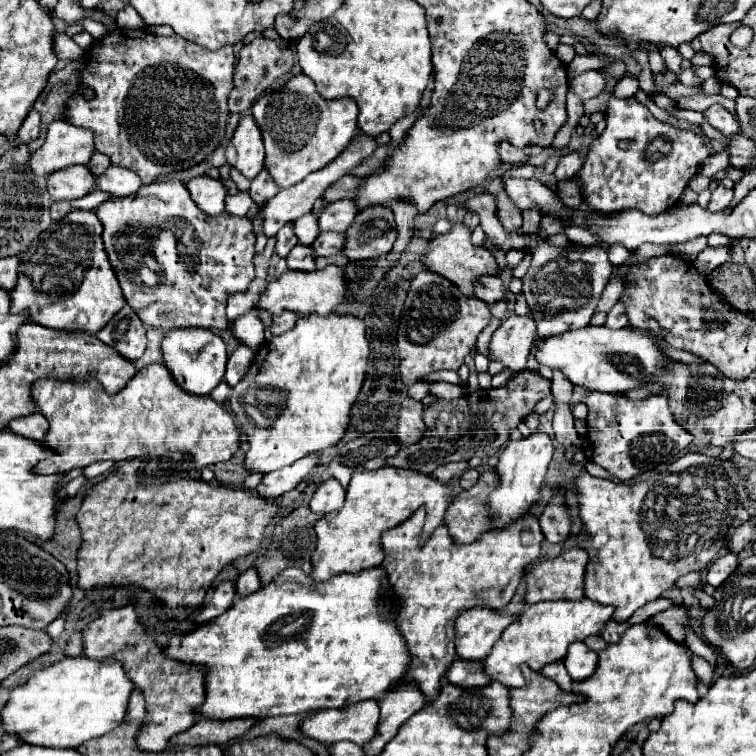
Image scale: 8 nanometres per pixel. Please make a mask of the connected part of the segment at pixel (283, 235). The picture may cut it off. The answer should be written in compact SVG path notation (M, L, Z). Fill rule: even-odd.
M290 223L290 225L286 225L286 227L276 235L276 253L278 253L280 257L286 257L296 243L298 243L298 241L296 241L296 235L294 235L292 223Z

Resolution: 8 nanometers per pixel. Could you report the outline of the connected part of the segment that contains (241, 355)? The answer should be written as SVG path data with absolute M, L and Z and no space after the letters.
M238 345L238 349L232 353L232 357L228 359L228 365L226 365L226 375L224 375L224 381L234 387L242 381L242 377L246 375L250 363L254 359L254 351L246 349L244 345Z

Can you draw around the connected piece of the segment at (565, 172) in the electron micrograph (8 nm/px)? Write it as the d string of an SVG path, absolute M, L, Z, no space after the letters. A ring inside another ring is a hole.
M568 153L568 155L564 155L564 157L560 159L560 163L558 163L556 171L554 171L554 177L556 177L558 181L572 179L572 177L580 171L582 163L584 163L584 161L580 159L580 155L576 155L576 153Z

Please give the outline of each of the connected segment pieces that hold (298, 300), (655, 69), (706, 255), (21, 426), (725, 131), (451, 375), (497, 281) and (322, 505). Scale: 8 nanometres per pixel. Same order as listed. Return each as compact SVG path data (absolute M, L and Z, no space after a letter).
M328 265L320 271L286 271L278 279L270 281L268 287L260 293L260 299L254 303L256 309L268 311L272 317L280 315L280 311L294 311L298 315L330 315L334 307L346 301L346 281L342 269L336 265Z
M657 50L648 52L650 69L653 73L663 73L667 70L659 52Z
M708 247L704 249L696 259L694 259L694 267L696 271L700 271L702 275L712 273L716 267L720 267L720 263L726 263L730 257L730 249L728 247Z
M32 413L28 417L20 417L20 419L14 419L12 423L8 423L8 431L28 437L32 441L42 441L42 437L48 431L48 421L40 413Z
M712 105L710 109L704 111L704 117L706 121L716 129L720 131L724 137L732 137L734 133L738 133L738 121L734 119L732 113L728 113L724 107L720 105Z
M440 371L440 373L431 373L425 375L420 379L421 381L434 382L434 381L446 381L446 383L458 383L458 373L454 371Z
M484 275L484 279L480 279L480 283L476 283L476 291L474 297L482 299L484 303L494 303L498 299L504 297L504 287L502 287L502 279L494 277L494 275Z
M330 477L330 479L326 479L326 481L322 481L322 483L318 485L318 489L314 491L314 495L312 495L308 507L310 507L310 511L314 511L314 513L326 515L326 513L336 511L336 509L342 507L344 495L346 495L344 487L342 487L334 477Z

